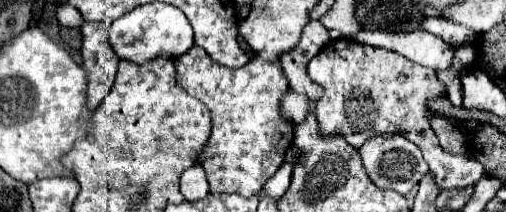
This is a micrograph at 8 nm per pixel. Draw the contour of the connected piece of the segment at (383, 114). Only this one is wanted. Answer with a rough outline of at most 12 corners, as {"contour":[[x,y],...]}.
{"contour":[[333,39],[307,65],[321,135],[403,135],[441,189],[485,175],[429,125],[435,69]]}

